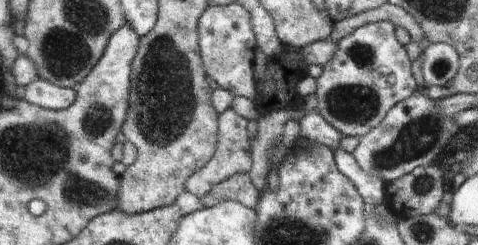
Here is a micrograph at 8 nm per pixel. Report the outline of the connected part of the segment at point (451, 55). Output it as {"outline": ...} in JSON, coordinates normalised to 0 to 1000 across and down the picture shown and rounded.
{"outline":[[[889,176],[883,200],[887,351],[933,351],[962,282],[962,224],[933,176]]]}

